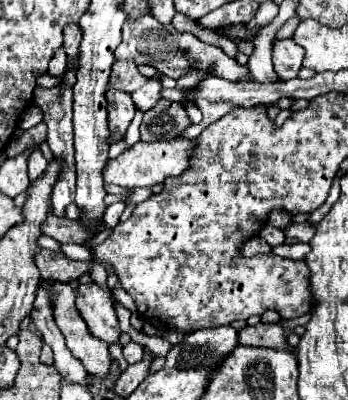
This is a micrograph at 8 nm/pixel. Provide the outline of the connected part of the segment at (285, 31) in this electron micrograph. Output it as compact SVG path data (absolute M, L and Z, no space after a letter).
M291 17L281 29L279 29L279 33L275 35L275 41L279 41L279 39L289 39L289 37L293 37L293 31L295 31L295 27L299 25L299 17Z

